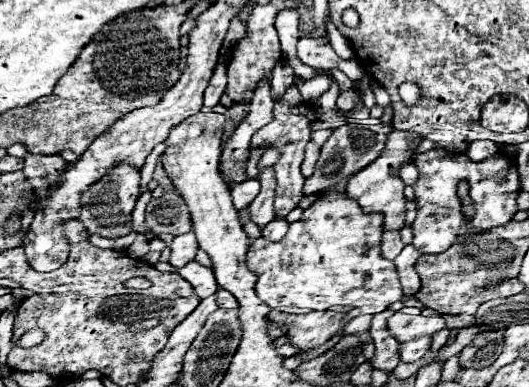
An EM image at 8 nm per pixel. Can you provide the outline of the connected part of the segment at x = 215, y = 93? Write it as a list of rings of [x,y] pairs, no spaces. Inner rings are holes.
[[[220,61],[220,63],[216,65],[216,69],[214,69],[214,75],[212,75],[212,79],[210,79],[210,85],[208,85],[206,91],[204,91],[204,105],[206,105],[208,109],[212,109],[214,105],[218,105],[224,89],[226,89],[226,63]]]

